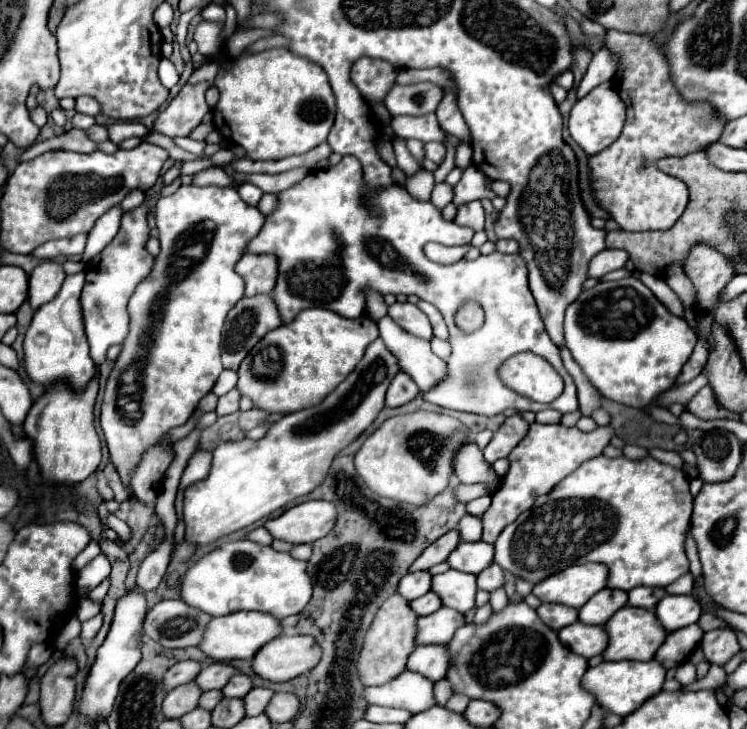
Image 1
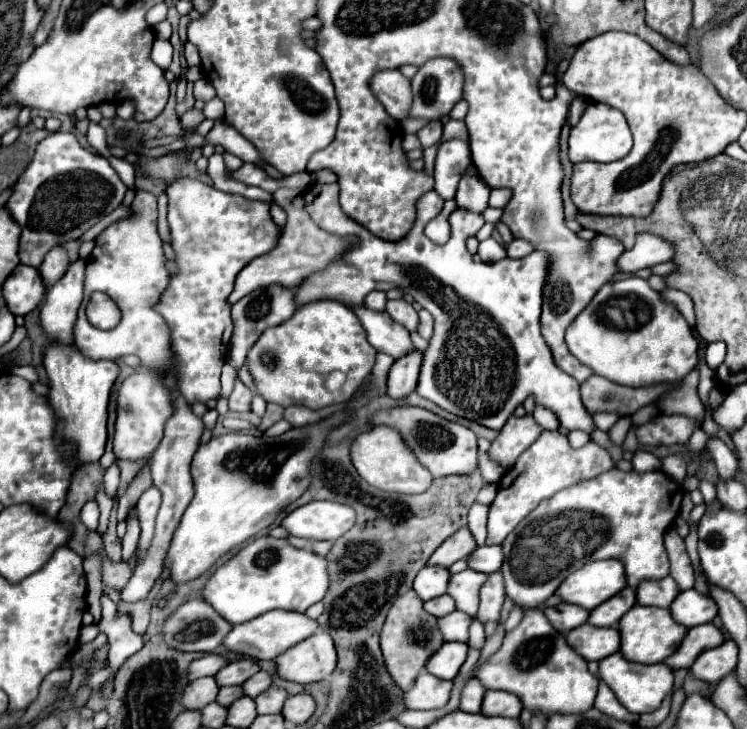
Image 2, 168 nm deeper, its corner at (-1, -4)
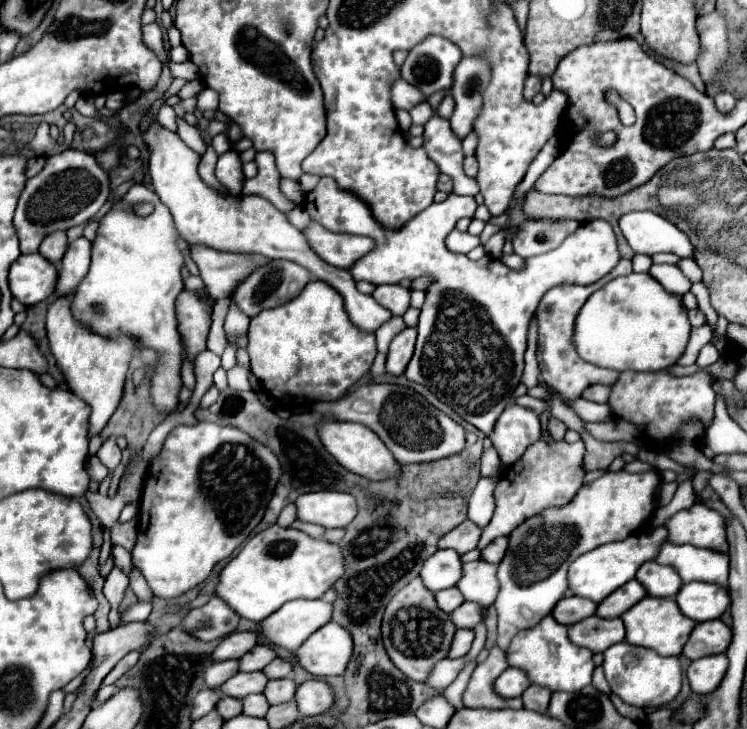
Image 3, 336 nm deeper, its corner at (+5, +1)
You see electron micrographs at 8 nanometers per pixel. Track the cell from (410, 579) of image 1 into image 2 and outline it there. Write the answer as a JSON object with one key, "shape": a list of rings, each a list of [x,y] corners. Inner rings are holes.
{"shape":[[[424,567],[416,575],[412,589],[422,601],[428,601],[432,597],[440,597],[446,593],[448,579],[450,579],[450,573],[444,567]]]}

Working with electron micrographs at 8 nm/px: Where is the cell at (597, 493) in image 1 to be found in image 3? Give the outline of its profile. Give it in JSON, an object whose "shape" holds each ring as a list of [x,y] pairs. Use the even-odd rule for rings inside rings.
{"shape":[[[626,470],[620,472],[606,472],[592,484],[586,484],[578,490],[574,500],[564,508],[548,508],[538,516],[528,518],[522,522],[508,538],[510,548],[504,556],[504,560],[498,566],[498,580],[500,580],[500,594],[494,602],[494,608],[498,610],[498,648],[508,650],[508,644],[514,634],[520,630],[528,630],[534,624],[538,624],[544,616],[548,616],[556,602],[564,596],[568,590],[566,572],[572,560],[582,556],[584,552],[594,550],[596,546],[602,546],[606,542],[624,540],[632,532],[636,532],[654,512],[654,490],[660,484],[660,474],[656,472],[642,472],[642,474],[630,474]]]}

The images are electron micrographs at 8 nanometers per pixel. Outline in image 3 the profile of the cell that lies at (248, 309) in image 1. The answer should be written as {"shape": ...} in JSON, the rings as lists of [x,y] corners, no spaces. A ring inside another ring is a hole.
{"shape":[[[270,260],[266,266],[258,268],[254,274],[250,274],[244,280],[244,284],[238,286],[238,292],[234,298],[236,298],[236,304],[240,306],[240,310],[252,318],[266,308],[274,308],[274,306],[280,306],[280,304],[296,298],[308,282],[310,282],[310,272],[306,268],[302,268],[300,264],[290,262],[290,260]]]}

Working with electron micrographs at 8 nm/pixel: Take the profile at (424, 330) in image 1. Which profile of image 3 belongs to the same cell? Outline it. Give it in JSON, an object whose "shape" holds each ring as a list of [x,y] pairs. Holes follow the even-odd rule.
{"shape":[[[398,284],[376,286],[372,296],[378,304],[388,308],[394,316],[402,316],[410,306],[410,290],[404,286],[398,286]]]}

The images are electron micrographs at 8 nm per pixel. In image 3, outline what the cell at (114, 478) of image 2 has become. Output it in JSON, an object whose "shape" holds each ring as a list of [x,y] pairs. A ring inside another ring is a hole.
{"shape":[[[110,436],[106,438],[106,442],[102,444],[102,448],[98,450],[98,458],[102,460],[102,464],[106,464],[110,470],[114,470],[122,458],[122,452],[116,444],[116,436]]]}

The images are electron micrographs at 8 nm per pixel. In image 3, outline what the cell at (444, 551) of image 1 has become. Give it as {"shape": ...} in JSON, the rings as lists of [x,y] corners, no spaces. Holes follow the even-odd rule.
{"shape":[[[464,520],[460,526],[456,526],[446,536],[442,536],[438,546],[440,548],[452,548],[458,554],[466,554],[478,546],[480,534],[482,534],[482,528],[478,528],[472,520]]]}

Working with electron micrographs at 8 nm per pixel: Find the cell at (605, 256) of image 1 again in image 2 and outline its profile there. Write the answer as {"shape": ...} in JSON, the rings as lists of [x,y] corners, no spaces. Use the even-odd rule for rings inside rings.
{"shape":[[[642,233],[636,237],[636,247],[632,251],[624,251],[616,267],[620,273],[634,273],[644,267],[652,267],[658,263],[666,263],[672,259],[672,245],[660,237]]]}

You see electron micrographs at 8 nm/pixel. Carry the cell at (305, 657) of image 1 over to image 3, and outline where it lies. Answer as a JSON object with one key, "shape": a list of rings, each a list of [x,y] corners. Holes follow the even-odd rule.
{"shape":[[[328,622],[296,650],[296,660],[314,676],[336,676],[346,670],[352,648],[350,632],[340,624]]]}

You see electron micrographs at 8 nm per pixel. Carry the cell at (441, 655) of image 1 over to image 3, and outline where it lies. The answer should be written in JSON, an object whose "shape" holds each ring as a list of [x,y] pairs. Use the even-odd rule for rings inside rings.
{"shape":[[[458,630],[450,648],[450,658],[464,656],[470,650],[472,640],[474,640],[474,630]]]}

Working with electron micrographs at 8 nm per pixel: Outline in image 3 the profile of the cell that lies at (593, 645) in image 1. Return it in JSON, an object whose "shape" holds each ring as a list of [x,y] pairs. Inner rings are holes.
{"shape":[[[590,616],[582,622],[576,622],[568,628],[570,640],[582,648],[588,648],[592,652],[604,652],[612,644],[618,644],[624,640],[626,630],[622,624],[622,618],[598,618]]]}

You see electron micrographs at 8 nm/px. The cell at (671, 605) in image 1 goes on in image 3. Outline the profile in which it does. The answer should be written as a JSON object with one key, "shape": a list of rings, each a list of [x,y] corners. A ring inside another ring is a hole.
{"shape":[[[690,582],[684,584],[676,596],[676,602],[688,618],[696,622],[706,622],[720,618],[730,606],[730,592],[720,584]]]}

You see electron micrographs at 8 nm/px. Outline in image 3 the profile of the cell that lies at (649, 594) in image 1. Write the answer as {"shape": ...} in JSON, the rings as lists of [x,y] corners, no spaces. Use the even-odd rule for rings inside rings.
{"shape":[[[646,562],[636,572],[636,580],[644,584],[650,596],[676,596],[678,588],[682,588],[682,578],[674,566],[662,566],[658,562]]]}

